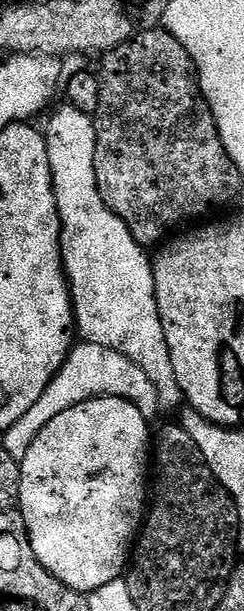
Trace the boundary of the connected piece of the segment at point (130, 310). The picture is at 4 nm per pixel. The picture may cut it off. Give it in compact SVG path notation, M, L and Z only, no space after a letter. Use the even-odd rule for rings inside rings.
M62 107L52 114L51 121L45 127L45 135L55 201L59 207L63 270L67 273L67 287L71 289L71 310L75 314L74 331L80 341L117 350L117 354L125 354L129 362L137 362L137 366L145 370L149 382L153 382L157 390L160 409L164 413L178 413L184 407L185 401L181 386L177 386L177 374L173 374L173 358L169 354L165 330L161 326L157 310L152 257L143 253L146 252L144 245L135 241L125 222L121 222L117 214L110 212L99 196L93 166L93 154L97 150L94 119L76 108Z

